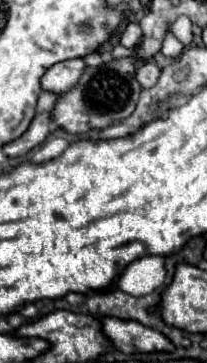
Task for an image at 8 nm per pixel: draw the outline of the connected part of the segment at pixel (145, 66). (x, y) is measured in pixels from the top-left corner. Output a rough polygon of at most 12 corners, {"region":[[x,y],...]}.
{"region":[[153,61],[137,67],[143,89],[155,85],[161,69]]}

